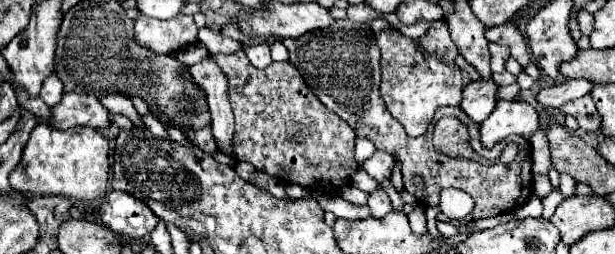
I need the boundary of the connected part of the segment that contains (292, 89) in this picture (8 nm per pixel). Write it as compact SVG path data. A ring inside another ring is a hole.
M245 50L233 54L211 54L213 62L223 70L229 82L229 102L235 114L235 134L233 148L237 160L253 164L271 176L281 178L287 184L299 184L303 188L313 188L321 194L335 194L349 184L351 176L359 170L355 160L355 130L337 114L327 110L319 98L309 90L299 70L291 62L271 62L271 66L259 70L251 66Z

